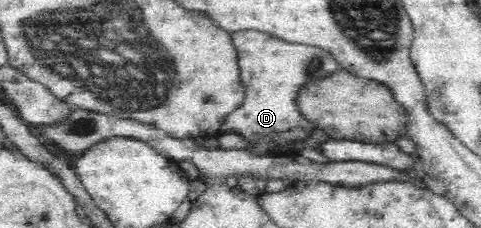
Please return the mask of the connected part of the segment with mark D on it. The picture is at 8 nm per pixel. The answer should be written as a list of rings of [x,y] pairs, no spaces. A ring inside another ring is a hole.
[[[242,30],[231,34],[231,42],[237,52],[245,100],[237,110],[225,116],[219,134],[239,134],[247,140],[249,146],[246,151],[253,156],[296,156],[299,151],[289,150],[285,146],[305,144],[311,138],[311,132],[317,128],[299,112],[297,96],[311,80],[323,80],[340,68],[323,50],[281,42],[258,30]]]

